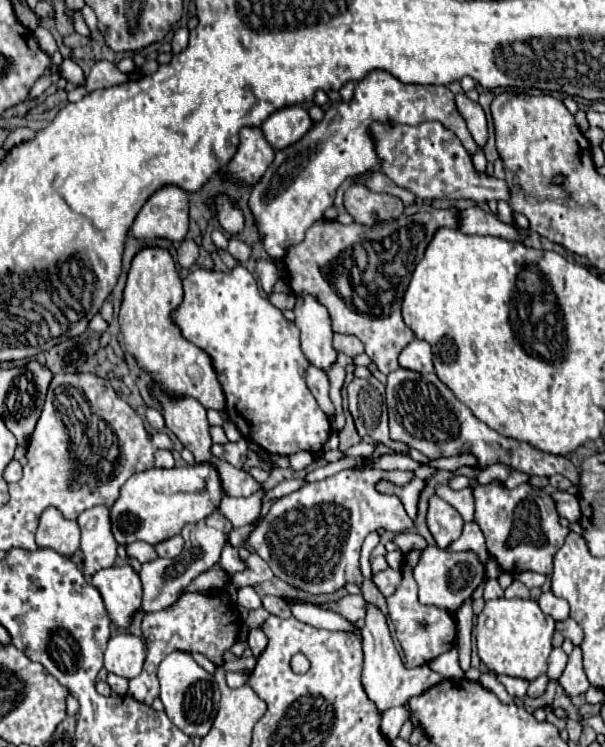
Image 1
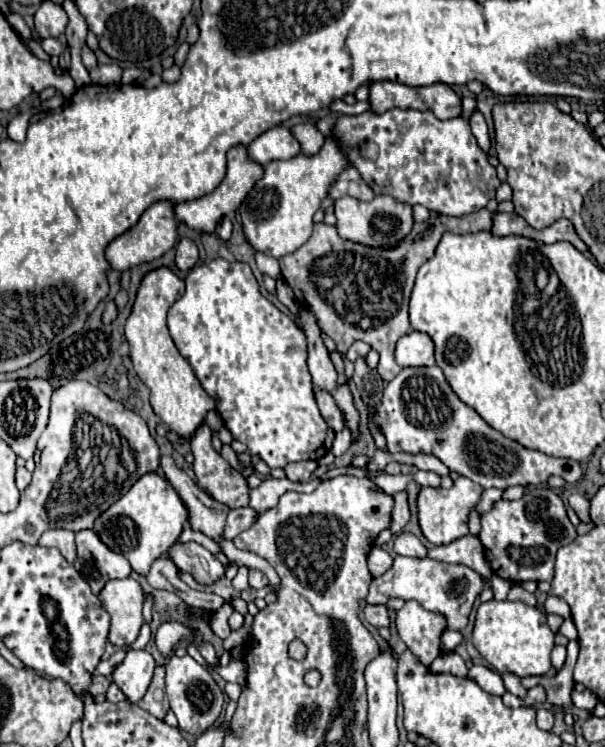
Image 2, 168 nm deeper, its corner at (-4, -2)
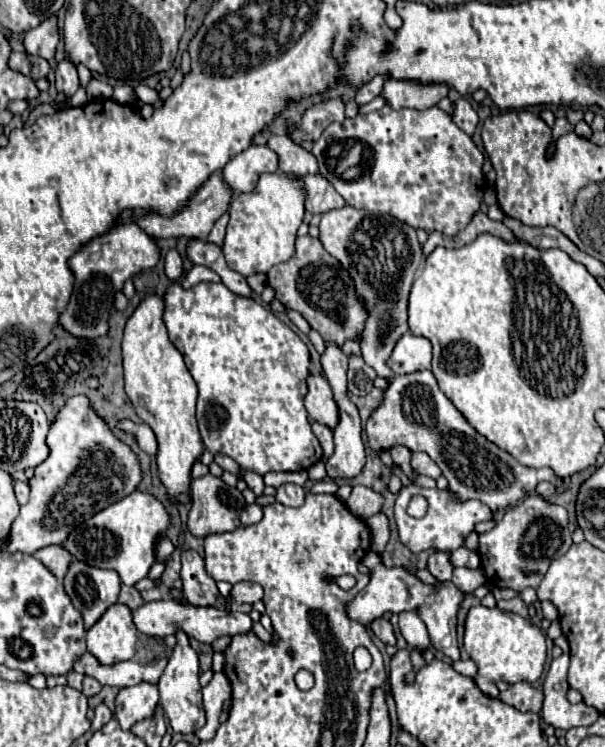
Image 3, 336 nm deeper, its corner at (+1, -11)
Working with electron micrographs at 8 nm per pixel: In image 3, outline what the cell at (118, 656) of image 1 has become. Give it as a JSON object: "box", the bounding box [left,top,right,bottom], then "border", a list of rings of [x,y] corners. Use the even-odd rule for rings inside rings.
{"box":[115,683,159,729],"border":[[[137,683],[135,687],[123,687],[117,693],[115,719],[119,721],[121,729],[131,729],[135,721],[151,717],[157,703],[159,691],[153,683]]]}

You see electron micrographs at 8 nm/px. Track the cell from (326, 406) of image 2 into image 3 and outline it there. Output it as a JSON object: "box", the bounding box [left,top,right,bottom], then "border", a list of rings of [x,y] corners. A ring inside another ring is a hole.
{"box":[311,421,333,459],"border":[[[315,421],[311,423],[311,427],[313,427],[313,433],[315,433],[315,437],[319,439],[323,451],[325,451],[325,457],[323,457],[323,459],[329,459],[331,453],[333,453],[333,431],[331,431],[327,425],[315,423]]]}

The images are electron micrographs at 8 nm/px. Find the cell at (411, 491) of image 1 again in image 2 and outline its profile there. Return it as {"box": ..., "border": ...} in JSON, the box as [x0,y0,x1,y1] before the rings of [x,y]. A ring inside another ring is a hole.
{"box":[390,492,410,534],"border":[[[396,492],[394,494],[394,508],[392,508],[392,522],[390,522],[390,532],[400,534],[404,524],[408,522],[410,512],[408,512],[408,500],[406,492]]]}

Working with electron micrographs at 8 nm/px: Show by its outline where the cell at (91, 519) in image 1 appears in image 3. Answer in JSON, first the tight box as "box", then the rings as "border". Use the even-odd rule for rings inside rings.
{"box":[63,561,121,629],"border":[[[71,561],[63,585],[89,629],[107,611],[107,607],[117,601],[121,579],[115,571],[91,567],[83,561]]]}

